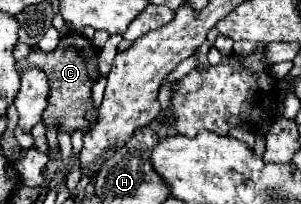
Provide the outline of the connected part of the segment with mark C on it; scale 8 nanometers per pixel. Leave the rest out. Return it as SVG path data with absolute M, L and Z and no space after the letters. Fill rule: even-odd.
M68 33L60 39L60 43L54 51L46 53L40 47L32 47L28 57L16 61L18 73L22 73L28 67L38 67L46 73L46 77L50 81L48 107L42 115L42 123L46 129L58 127L58 129L66 131L68 135L72 135L78 129L80 131L88 129L90 123L86 121L86 111L94 109L92 85L102 77L102 73L98 69L98 59L100 59L100 51L92 45L92 41L88 37L84 37L82 33Z

